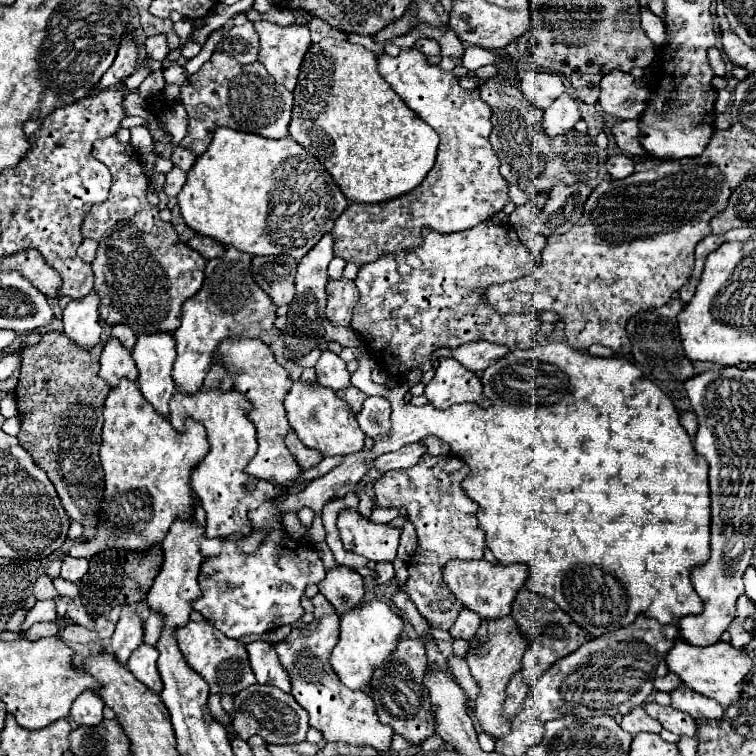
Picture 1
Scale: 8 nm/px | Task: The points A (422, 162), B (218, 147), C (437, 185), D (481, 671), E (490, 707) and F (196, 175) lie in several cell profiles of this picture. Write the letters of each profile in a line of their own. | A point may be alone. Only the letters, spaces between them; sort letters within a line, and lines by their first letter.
A
B F
C
D E

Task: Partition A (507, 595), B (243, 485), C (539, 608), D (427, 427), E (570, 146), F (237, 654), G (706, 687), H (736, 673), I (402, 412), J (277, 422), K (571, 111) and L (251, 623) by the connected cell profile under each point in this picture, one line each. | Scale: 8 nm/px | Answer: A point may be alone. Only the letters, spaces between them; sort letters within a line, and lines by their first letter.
A
B
C
D I
E
F
G H
J
K
L

